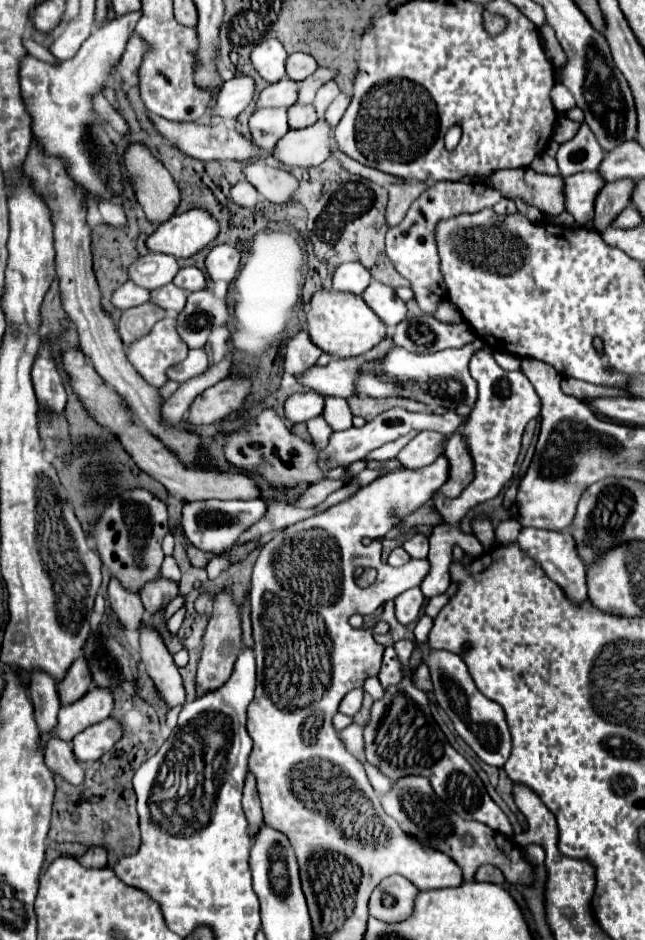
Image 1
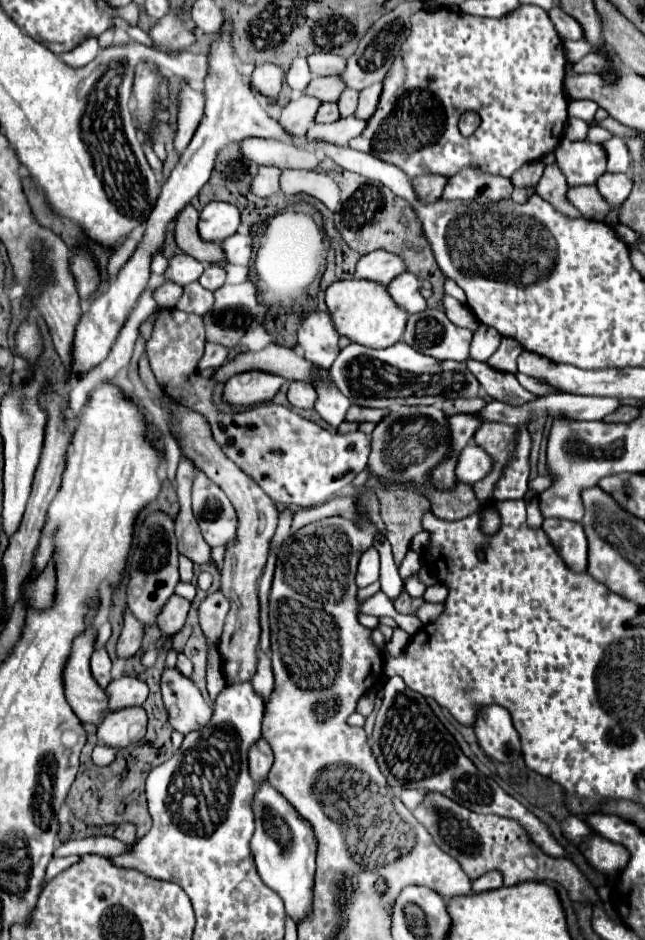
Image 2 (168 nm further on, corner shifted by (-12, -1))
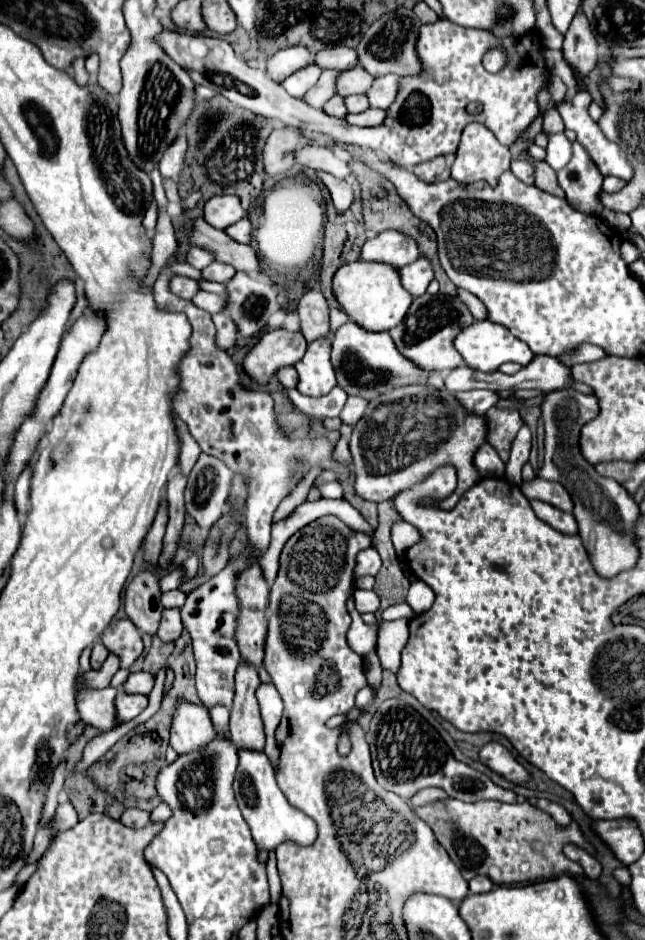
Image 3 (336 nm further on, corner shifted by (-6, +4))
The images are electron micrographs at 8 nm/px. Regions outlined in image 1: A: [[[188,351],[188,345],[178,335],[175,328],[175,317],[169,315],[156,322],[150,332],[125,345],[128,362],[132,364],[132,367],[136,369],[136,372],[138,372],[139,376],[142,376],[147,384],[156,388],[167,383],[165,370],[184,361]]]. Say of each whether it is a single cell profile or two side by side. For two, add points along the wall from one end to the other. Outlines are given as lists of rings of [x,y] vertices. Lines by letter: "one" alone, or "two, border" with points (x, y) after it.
A: one

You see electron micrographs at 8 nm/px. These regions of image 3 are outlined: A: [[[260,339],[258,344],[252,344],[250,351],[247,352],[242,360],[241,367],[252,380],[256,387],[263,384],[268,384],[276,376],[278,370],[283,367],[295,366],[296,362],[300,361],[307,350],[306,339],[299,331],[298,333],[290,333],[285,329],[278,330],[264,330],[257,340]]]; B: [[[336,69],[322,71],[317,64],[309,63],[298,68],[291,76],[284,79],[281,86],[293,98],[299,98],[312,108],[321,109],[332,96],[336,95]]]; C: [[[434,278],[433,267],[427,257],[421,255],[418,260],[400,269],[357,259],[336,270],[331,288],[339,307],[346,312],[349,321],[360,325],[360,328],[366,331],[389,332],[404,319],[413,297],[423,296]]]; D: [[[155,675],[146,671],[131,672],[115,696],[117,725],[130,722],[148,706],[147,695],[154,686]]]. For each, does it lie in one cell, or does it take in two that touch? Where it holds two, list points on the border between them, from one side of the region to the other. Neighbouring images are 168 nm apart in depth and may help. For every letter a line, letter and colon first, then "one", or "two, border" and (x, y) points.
A: one
B: two, border (322, 71), (312, 85), (300, 98)
C: two, border (398, 269), (400, 283), (413, 296)
D: two, border (120, 689), (128, 693), (142, 693), (146, 695)

